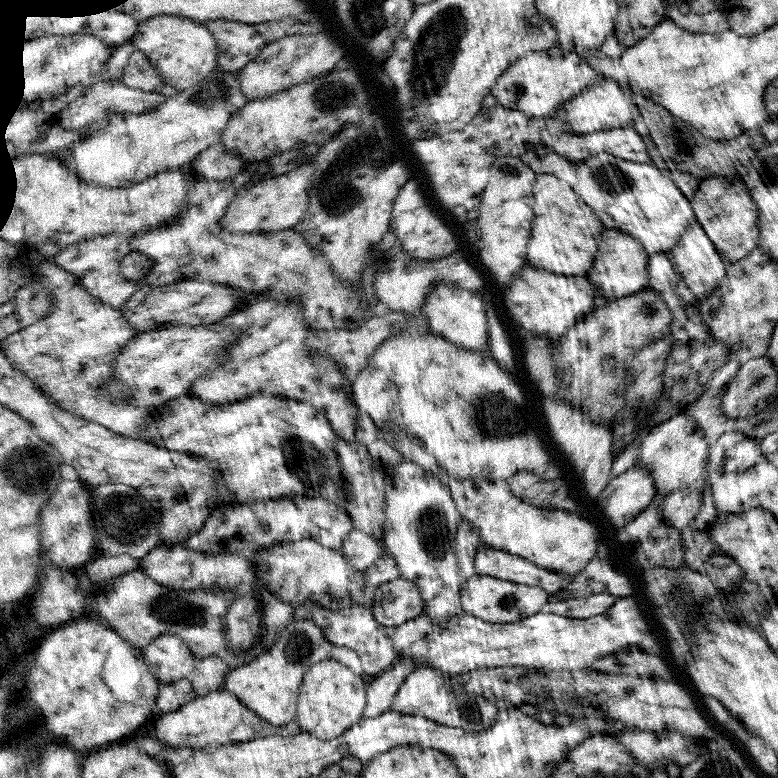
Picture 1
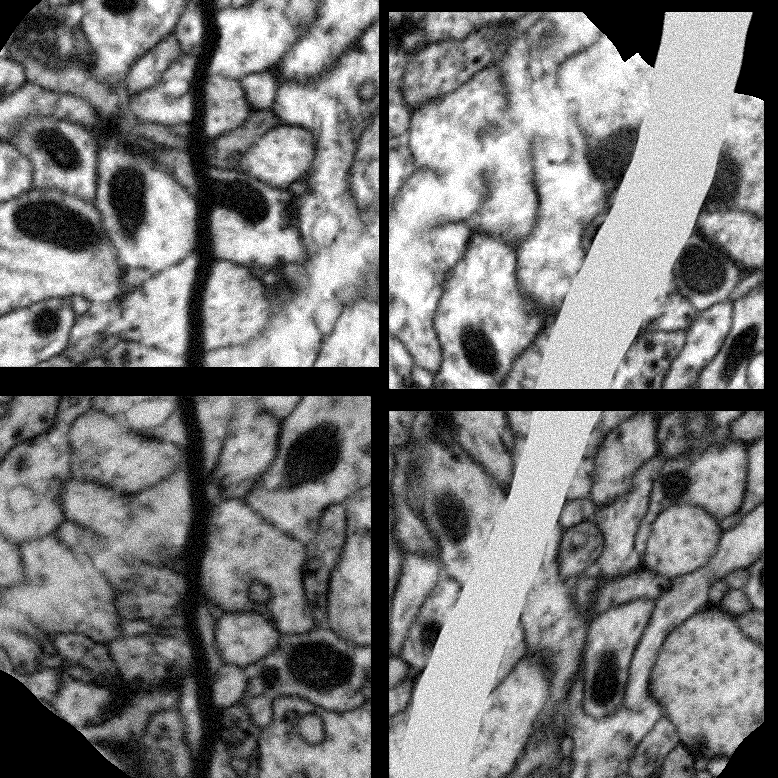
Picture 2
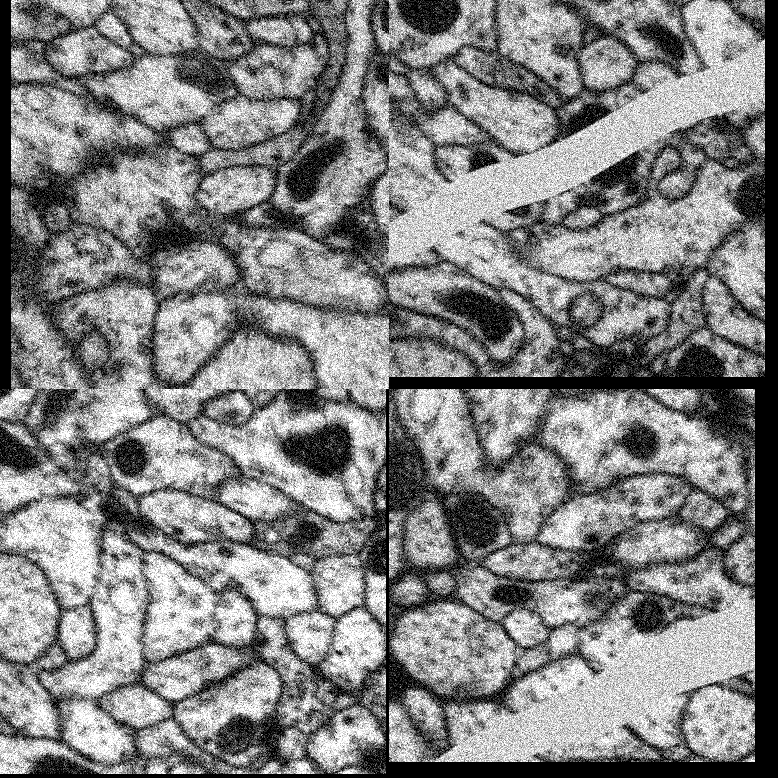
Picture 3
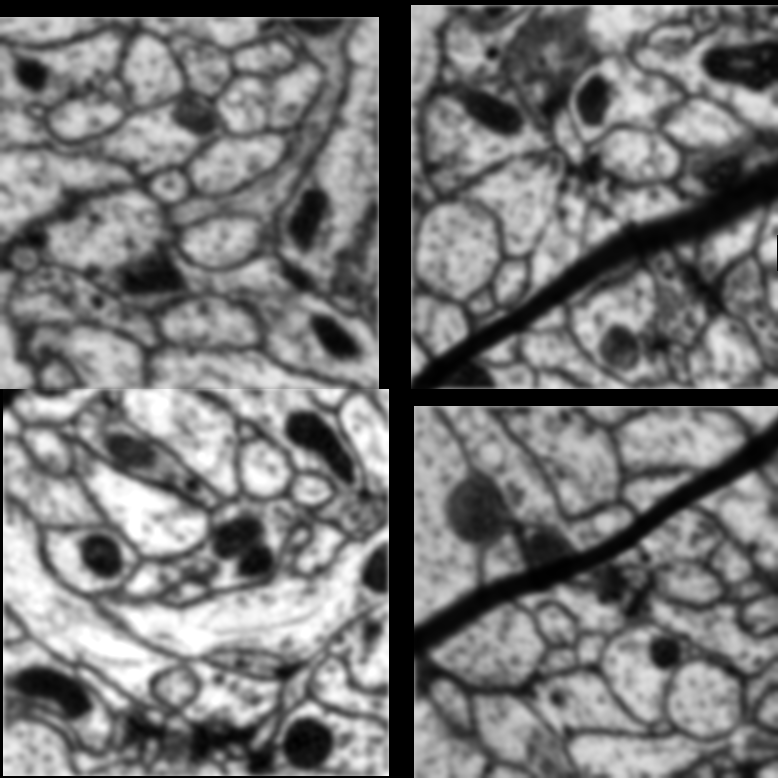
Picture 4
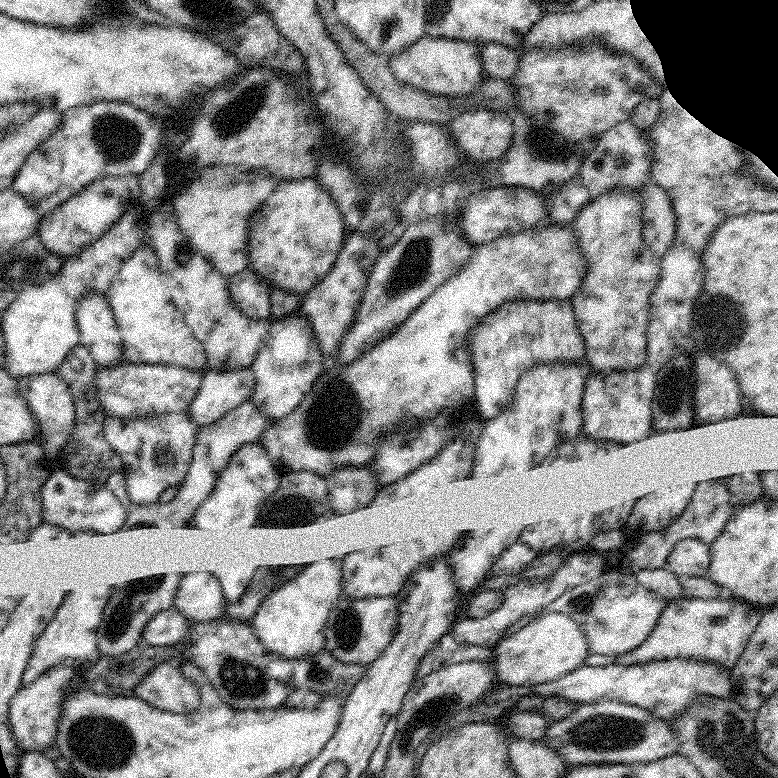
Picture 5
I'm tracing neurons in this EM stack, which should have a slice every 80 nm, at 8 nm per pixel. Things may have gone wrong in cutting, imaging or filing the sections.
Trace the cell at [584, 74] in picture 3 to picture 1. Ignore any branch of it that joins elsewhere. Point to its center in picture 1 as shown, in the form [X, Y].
[625, 498]

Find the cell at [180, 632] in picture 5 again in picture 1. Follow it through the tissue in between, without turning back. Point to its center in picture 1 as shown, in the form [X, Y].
[679, 509]

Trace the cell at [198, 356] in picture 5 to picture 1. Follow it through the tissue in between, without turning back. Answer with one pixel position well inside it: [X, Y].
[566, 224]

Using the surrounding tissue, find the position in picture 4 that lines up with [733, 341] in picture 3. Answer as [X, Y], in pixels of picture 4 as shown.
[341, 712]

